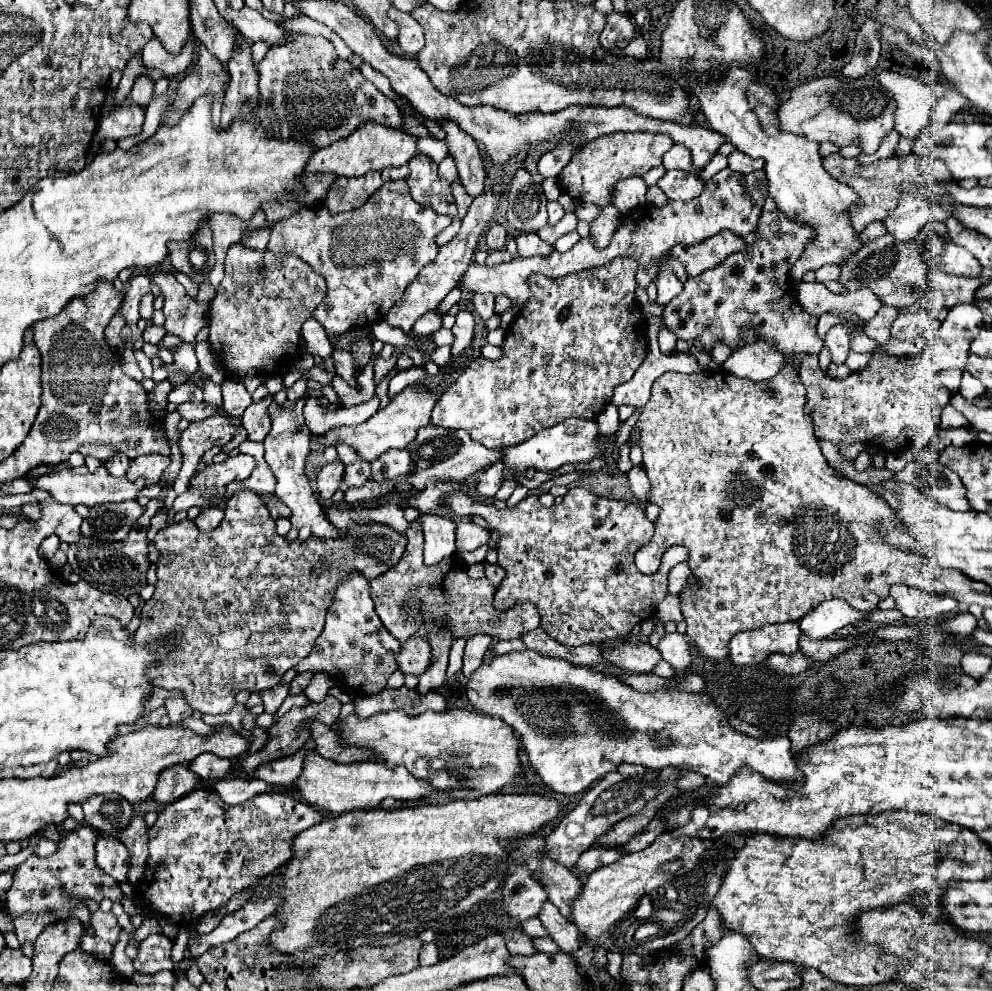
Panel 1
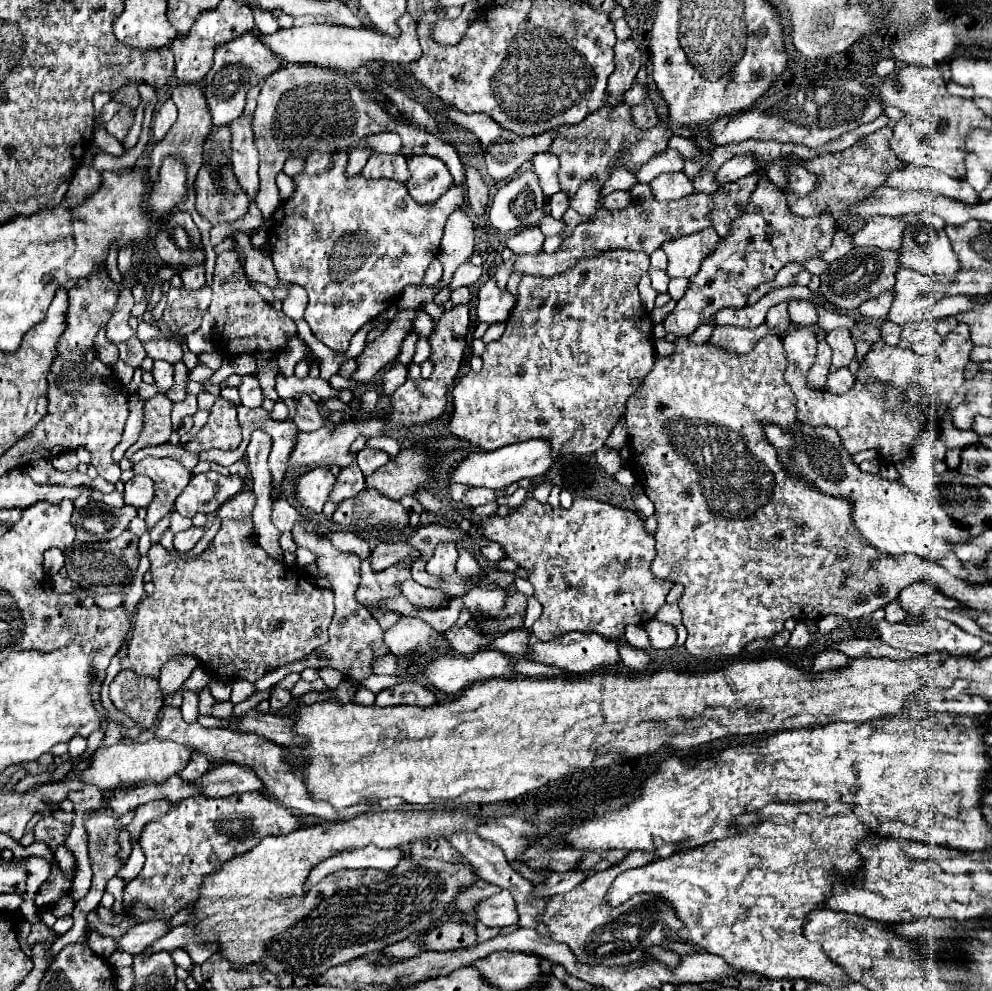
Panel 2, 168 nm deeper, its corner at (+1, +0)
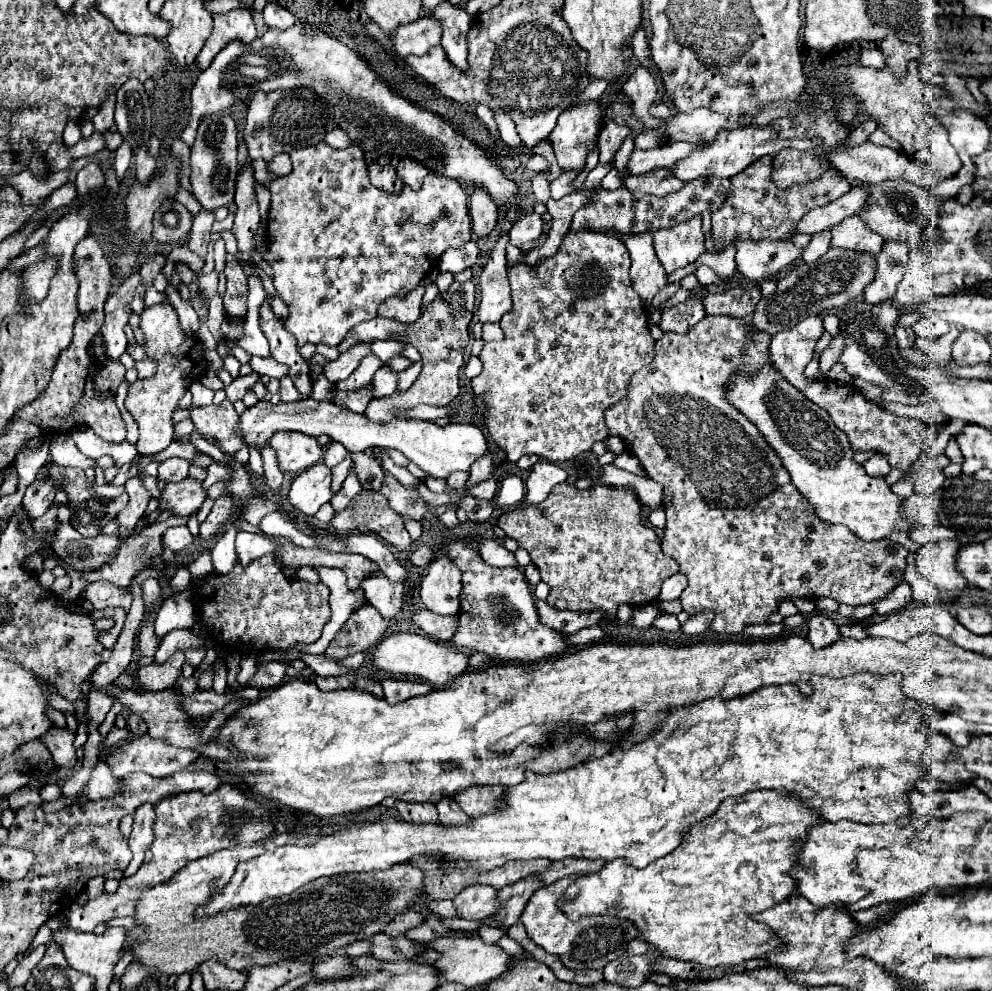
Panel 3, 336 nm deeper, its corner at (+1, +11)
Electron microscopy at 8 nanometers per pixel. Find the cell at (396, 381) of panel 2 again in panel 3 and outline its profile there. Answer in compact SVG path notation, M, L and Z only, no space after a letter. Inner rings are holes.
M388 366L380 368L374 374L372 382L370 382L370 386L372 386L372 398L382 398L382 396L394 394L396 392L396 384L398 384L398 374L392 372L392 370L388 370Z

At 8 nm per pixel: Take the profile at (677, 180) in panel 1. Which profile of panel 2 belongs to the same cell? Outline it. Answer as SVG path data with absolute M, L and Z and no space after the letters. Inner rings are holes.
M684 171L658 175L656 179L650 181L650 187L652 187L652 193L658 201L682 199L682 197L694 193L694 187L692 187L692 183L690 183L690 179L686 177Z

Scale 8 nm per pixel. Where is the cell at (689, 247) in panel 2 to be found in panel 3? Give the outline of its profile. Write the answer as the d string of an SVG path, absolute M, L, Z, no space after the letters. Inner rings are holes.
M694 216L684 224L668 230L656 230L654 250L666 274L696 262L696 258L704 252L704 232L700 216Z

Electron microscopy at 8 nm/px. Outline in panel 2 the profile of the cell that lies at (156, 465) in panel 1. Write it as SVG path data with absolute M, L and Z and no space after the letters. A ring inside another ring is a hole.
M136 475L126 483L124 501L134 507L146 507L154 499L154 481L148 475Z

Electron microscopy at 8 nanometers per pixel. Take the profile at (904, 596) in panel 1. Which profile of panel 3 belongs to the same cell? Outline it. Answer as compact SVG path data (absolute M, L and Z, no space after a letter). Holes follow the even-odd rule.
M940 540L926 544L916 552L918 572L926 576L938 588L938 592L946 594L948 598L954 598L968 588L968 584L964 584L964 578L956 574L956 566L952 564L956 548L960 548L958 540Z

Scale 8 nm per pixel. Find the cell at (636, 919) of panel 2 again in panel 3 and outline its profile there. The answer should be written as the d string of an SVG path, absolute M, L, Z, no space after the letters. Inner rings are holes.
M568 876L562 880L556 880L550 886L542 886L538 888L532 898L528 900L520 922L526 928L528 938L544 948L548 954L554 954L562 960L562 964L566 968L572 970L586 970L586 968L604 968L608 962L616 960L622 952L624 946L636 938L636 928L632 928L632 924L628 924L628 920L612 920L612 916L592 916L592 918L584 918L578 922L568 920L558 908L556 902L562 896L562 892L568 888L568 884L572 884L572 880L576 880L578 876Z

